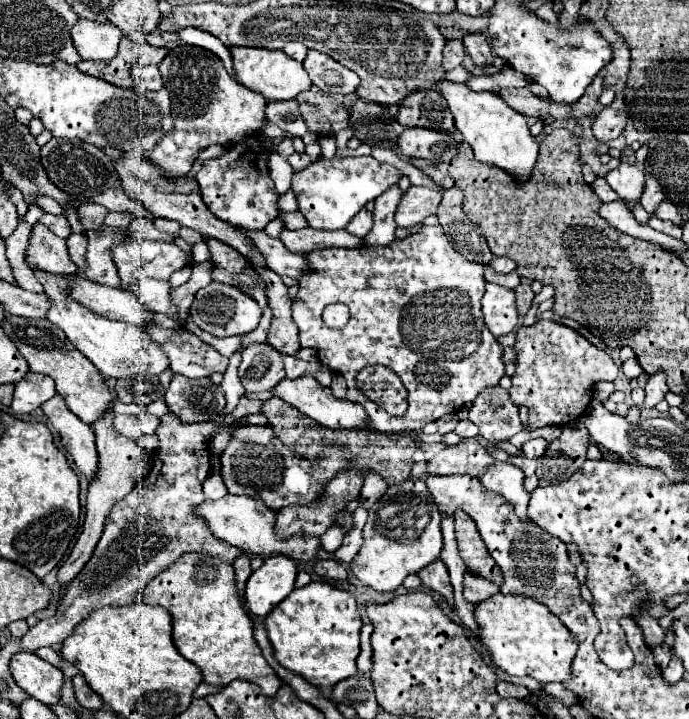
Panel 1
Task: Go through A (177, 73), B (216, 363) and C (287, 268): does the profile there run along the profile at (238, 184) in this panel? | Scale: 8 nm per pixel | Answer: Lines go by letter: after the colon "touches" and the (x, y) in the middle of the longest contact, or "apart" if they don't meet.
A: touches (242, 139)
B: apart
C: touches (254, 230)

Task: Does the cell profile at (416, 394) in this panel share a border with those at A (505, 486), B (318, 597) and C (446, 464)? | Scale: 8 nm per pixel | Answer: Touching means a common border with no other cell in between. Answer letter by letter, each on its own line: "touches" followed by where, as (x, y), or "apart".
A: apart
B: apart
C: apart

